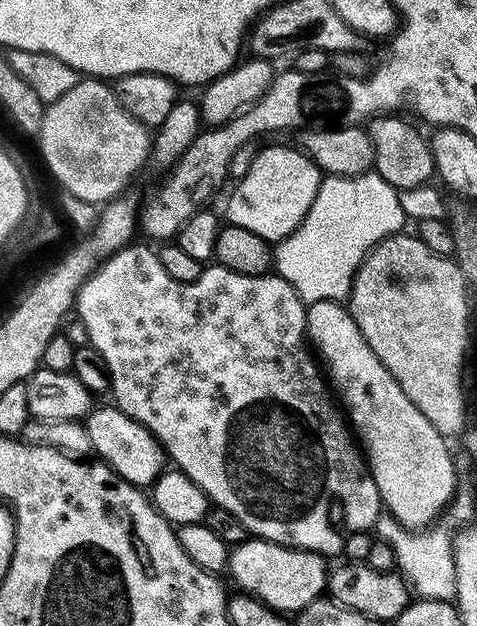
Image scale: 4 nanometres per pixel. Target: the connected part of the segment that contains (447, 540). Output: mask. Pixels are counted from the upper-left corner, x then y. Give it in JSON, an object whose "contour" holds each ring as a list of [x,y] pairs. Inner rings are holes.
{"contour":[[[383,510],[373,527],[374,534],[385,538],[395,556],[396,569],[422,599],[452,601],[456,595],[456,566],[454,564],[454,531],[433,526],[413,531],[399,523],[387,510]]]}

